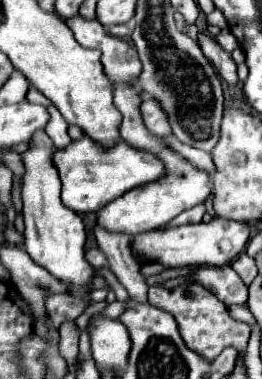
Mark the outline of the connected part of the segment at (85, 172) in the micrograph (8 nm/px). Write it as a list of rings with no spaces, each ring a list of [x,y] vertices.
[[[89,137],[73,141],[69,147],[55,151],[55,165],[63,181],[63,203],[77,213],[95,213],[121,193],[139,187],[143,183],[159,181],[165,175],[165,165],[153,153],[135,149],[125,141],[117,141],[113,147],[101,147]]]

